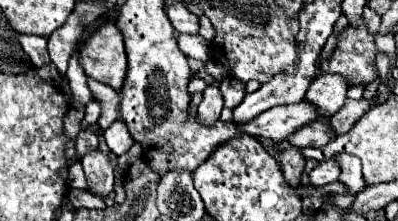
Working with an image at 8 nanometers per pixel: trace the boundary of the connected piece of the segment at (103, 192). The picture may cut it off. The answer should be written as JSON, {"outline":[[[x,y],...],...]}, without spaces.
{"outline":[[[92,151],[82,157],[82,165],[88,179],[88,191],[100,199],[106,199],[114,189],[114,169],[108,157],[102,151]]]}

